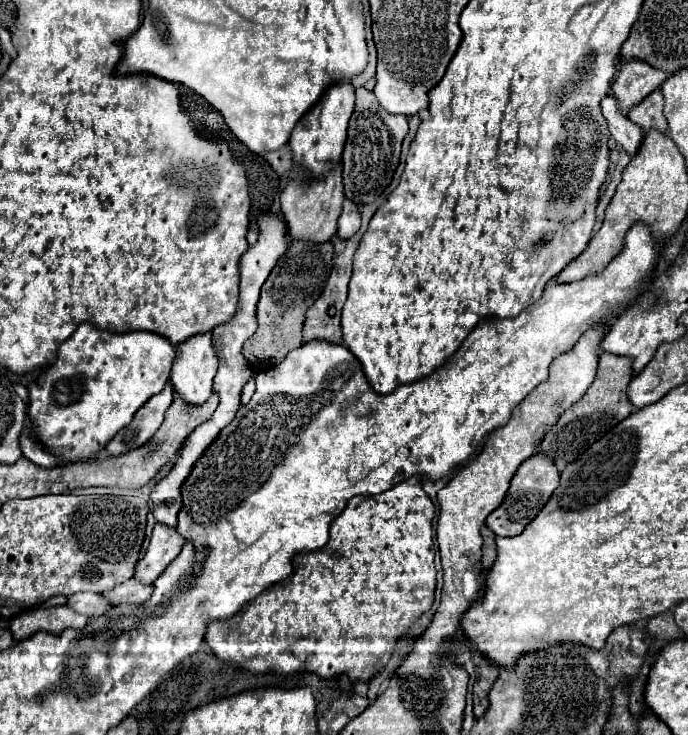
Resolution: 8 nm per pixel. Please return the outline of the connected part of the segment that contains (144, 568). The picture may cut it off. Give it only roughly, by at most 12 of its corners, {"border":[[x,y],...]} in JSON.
{"border":[[155,523],[135,579],[153,583],[181,553],[177,529]]}

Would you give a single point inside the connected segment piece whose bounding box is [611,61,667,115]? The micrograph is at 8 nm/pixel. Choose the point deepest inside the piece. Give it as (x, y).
(635, 81)

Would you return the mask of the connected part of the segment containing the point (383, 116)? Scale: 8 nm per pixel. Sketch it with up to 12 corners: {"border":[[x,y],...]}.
{"border":[[365,87],[343,151],[345,197],[377,201],[409,131]]}

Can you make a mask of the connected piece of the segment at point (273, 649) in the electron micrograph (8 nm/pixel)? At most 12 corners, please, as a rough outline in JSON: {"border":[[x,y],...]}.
{"border":[[421,477],[213,621],[253,673],[369,681],[433,605]]}

